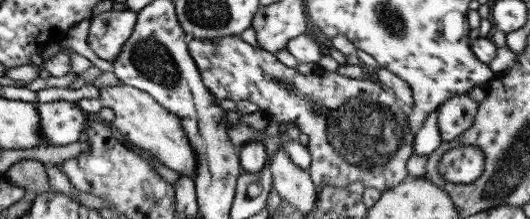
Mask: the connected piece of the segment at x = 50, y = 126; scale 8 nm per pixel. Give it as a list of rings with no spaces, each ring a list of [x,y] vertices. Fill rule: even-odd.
[[[75,102],[37,103],[40,126],[46,146],[68,145],[86,134],[87,114]]]

